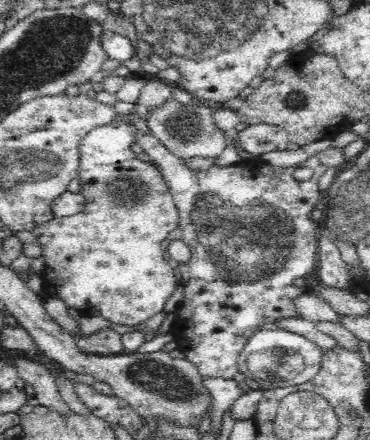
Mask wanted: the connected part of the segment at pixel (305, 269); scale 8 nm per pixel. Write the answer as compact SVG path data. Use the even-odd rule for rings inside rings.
M137 133L136 143L138 143L142 148L143 152L151 156L151 163L163 176L164 181L167 182L169 186L170 193L172 195L172 200L176 205L179 212L179 226L183 232L182 241L185 241L187 245L191 247L191 259L188 261L188 266L190 269L189 280L183 284L183 299L180 301L177 310L175 311L175 326L171 329L173 333L174 342L177 348L185 354L185 359L191 361L192 364L196 365L196 369L199 370L201 376L207 379L219 378L220 380L233 380L234 376L239 372L238 369L238 359L239 353L243 351L245 344L251 340L259 329L263 329L263 325L269 325L269 323L275 323L275 321L286 320L289 317L298 317L298 309L295 308L293 302L290 298L285 296L283 289L287 285L291 285L297 277L304 277L307 273L313 271L313 267L316 266L317 261L317 221L321 218L323 210L316 210L315 207L318 204L325 204L325 202L319 202L319 188L317 183L319 178L329 169L337 168L341 166L341 169L348 166L344 161L344 151L343 149L335 149L330 147L322 153L317 153L313 155L310 159L299 163L296 167L274 167L266 162L261 165L255 163L255 165L249 165L249 167L241 167L241 165L231 165L231 166L212 166L206 171L191 171L189 167L186 167L185 161L176 157L173 153L170 153L165 146L163 146L159 141L155 140L155 137L151 135L143 135L143 133ZM297 168L311 168L313 170L313 177L307 179L307 181L297 181L293 177L293 173Z

